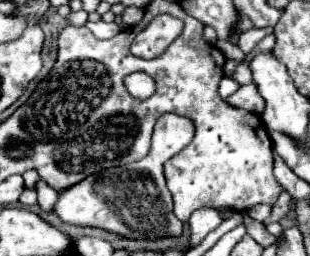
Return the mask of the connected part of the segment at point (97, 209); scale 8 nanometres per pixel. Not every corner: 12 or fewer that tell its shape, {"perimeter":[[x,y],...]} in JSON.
{"perimeter":[[163,114],[147,158],[59,192],[57,216],[127,238],[179,236],[163,164],[191,142]]}

